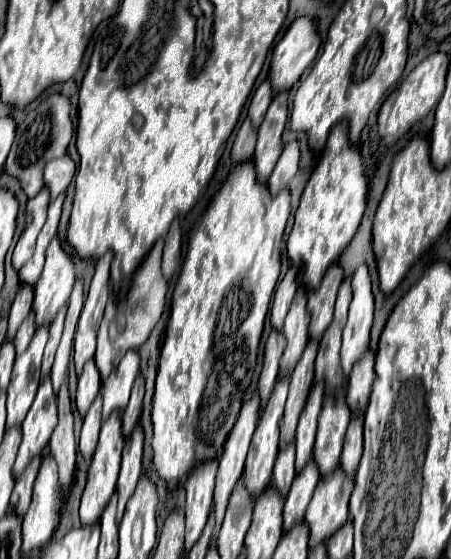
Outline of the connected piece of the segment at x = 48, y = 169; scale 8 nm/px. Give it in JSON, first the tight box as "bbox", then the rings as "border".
{"bbox":[45,155,75,199],"border":[[[69,155],[53,159],[45,165],[45,185],[51,191],[51,199],[55,199],[59,193],[67,189],[75,175],[75,163],[71,161]]]}

